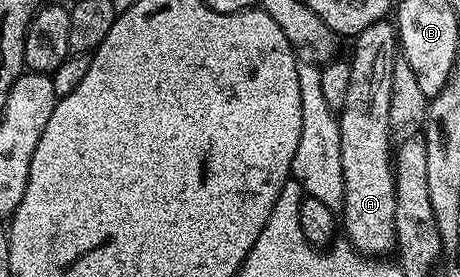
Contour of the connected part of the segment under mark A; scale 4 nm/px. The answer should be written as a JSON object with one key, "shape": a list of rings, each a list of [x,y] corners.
{"shape":[[[389,19],[368,26],[368,30],[353,37],[354,56],[349,57],[352,79],[348,81],[348,99],[338,116],[340,166],[344,174],[340,224],[345,239],[357,252],[375,258],[385,257],[396,248],[396,186],[388,102],[392,98],[392,66],[397,42],[398,33]]]}

